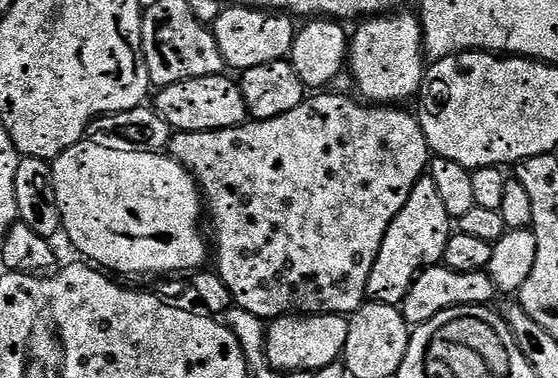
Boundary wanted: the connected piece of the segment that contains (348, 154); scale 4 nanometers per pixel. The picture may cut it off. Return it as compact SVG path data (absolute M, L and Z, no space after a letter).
M313 94L310 95L302 104L295 106L295 110L291 110L287 114L283 114L279 118L271 118L270 120L253 120L246 122L239 128L224 128L223 130L215 130L214 132L179 132L174 131L172 140L169 141L167 149L168 155L178 160L182 166L190 172L198 184L204 199L207 201L207 212L213 215L213 224L217 229L214 230L213 236L217 239L217 248L215 244L215 260L217 256L217 265L215 271L218 276L223 278L223 282L227 282L227 290L231 290L234 305L241 308L247 314L255 314L260 320L272 322L278 316L291 316L294 314L352 314L366 303L367 300L367 282L371 278L371 270L375 266L375 258L379 254L379 250L383 246L383 238L387 234L387 230L391 226L391 222L399 214L399 210L403 210L403 206L407 202L407 198L411 198L411 190L426 175L427 169L431 163L431 153L429 151L429 143L423 134L421 124L417 121L416 115L412 111L404 112L401 106L378 106L372 102L360 102L356 104L349 96L325 96L329 94Z

